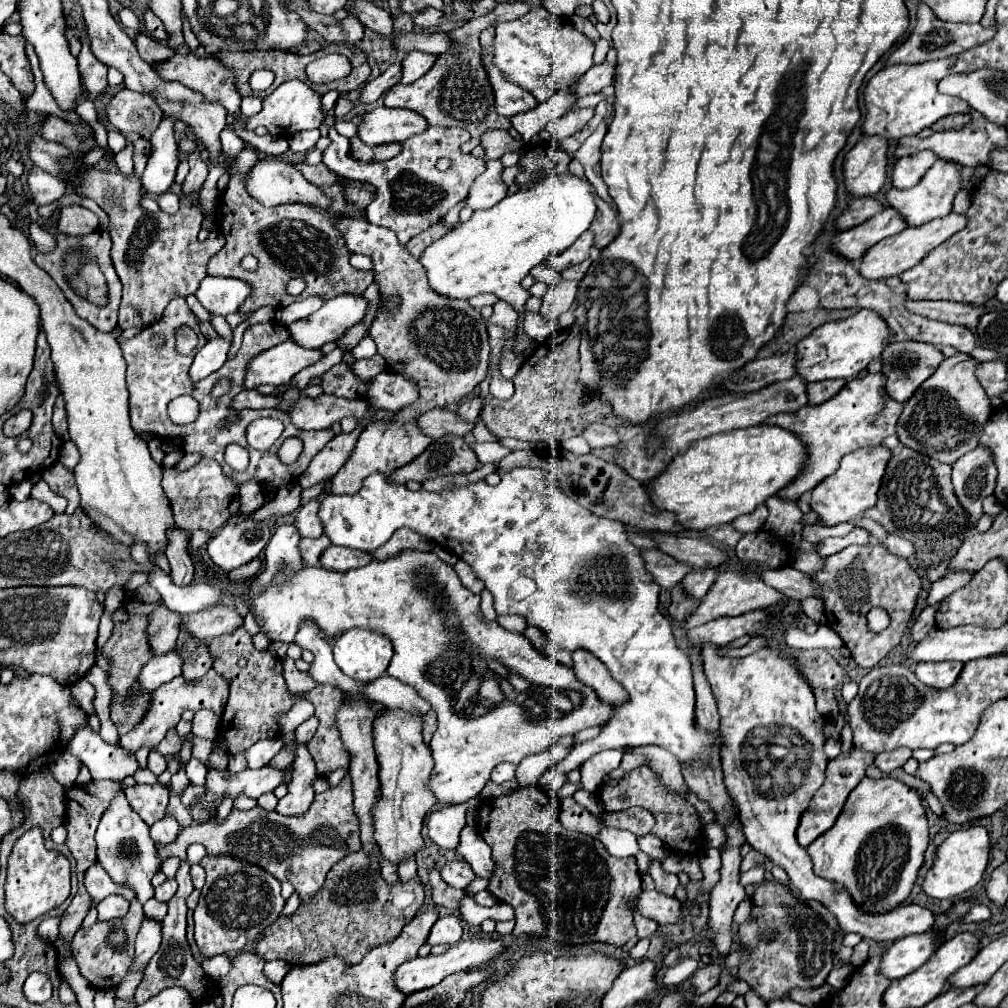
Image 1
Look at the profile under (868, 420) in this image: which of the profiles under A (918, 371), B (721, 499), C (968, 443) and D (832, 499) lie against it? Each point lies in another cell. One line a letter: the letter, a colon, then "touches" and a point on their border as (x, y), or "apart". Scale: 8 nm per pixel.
A: touches (885, 384)
B: touches (802, 443)
C: touches (896, 425)
D: touches (840, 462)

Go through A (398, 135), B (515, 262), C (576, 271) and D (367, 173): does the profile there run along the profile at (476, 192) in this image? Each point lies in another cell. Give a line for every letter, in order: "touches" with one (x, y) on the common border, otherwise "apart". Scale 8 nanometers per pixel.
A: apart
B: touches (494, 204)
C: apart
D: touches (474, 181)

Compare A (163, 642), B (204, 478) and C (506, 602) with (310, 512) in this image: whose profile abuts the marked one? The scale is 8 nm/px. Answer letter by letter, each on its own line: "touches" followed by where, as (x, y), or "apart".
A: apart
B: apart
C: touches (319, 516)

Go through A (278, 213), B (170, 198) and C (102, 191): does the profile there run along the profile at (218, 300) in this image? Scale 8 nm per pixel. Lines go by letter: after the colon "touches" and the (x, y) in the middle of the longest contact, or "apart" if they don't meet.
A: touches (238, 279)
B: apart
C: touches (199, 283)

